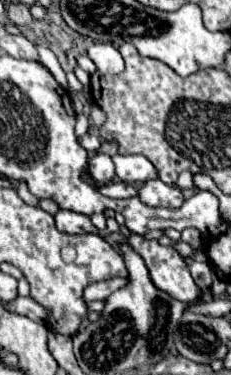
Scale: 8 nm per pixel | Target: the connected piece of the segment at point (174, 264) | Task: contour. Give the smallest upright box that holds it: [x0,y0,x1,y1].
[129,234,201,302]

